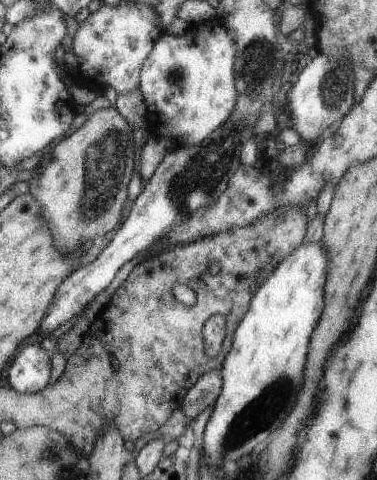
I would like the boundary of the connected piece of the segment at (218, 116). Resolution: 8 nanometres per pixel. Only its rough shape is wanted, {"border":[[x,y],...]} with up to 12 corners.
{"border":[[216,16],[163,31],[140,71],[152,136],[192,148],[235,110]]}

